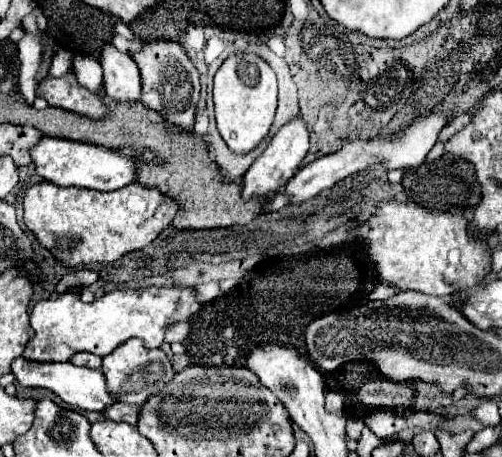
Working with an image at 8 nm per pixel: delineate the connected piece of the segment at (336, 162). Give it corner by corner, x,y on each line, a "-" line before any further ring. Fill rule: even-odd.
429,115
423,119
413,121
411,127
407,127
401,133
395,133
393,137
387,139
375,139
375,141
355,141
355,143
347,143
341,151
319,157
315,161
311,161
309,165
305,165
303,169
299,169
293,179
285,185
285,195
289,199
289,205
299,205
305,203
307,199
315,197
319,191
335,185
337,181
365,171
367,167
375,165
375,163
383,163
387,169
401,169
401,167
417,167
425,161
425,155
431,151
431,147
435,145
435,139
439,135
439,131
447,125
447,117
445,115

